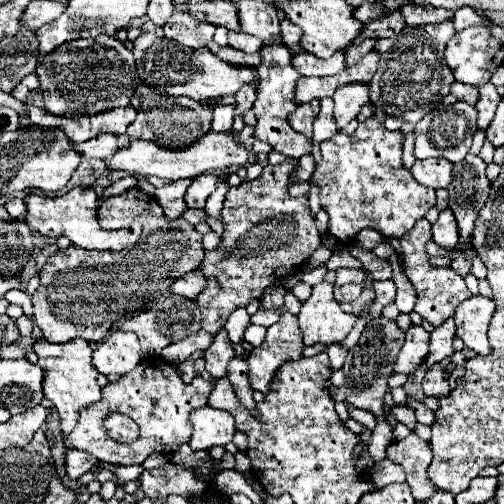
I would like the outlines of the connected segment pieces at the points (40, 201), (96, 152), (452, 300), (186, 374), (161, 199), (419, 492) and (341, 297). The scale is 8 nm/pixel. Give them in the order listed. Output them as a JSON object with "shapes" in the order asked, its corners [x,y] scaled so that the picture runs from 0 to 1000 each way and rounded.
{"shapes":[[[[145,373],[133,385],[121,389],[89,389],[89,385],[54,385],[50,393],[54,409],[54,448],[62,456],[73,456],[93,468],[121,468],[129,464],[149,488],[177,492],[177,496],[240,496],[260,492],[282,460],[282,446],[266,440],[264,452],[242,452],[232,456],[204,456],[192,444],[192,409],[196,389],[185,373]]],[[[196,266],[173,282],[149,286],[149,298],[161,302],[173,313],[216,313],[236,294],[236,270],[232,266]]],[[[835,433],[823,452],[815,460],[808,460],[808,468],[800,468],[792,476],[796,484],[796,500],[792,500],[792,512],[796,512],[796,528],[800,528],[800,544],[808,548],[808,556],[819,563],[823,579],[827,579],[827,607],[823,607],[823,619],[851,635],[859,647],[875,647],[891,627],[903,623],[903,611],[911,599],[927,595],[935,587],[935,579],[927,575],[919,552],[911,544],[903,544],[895,532],[863,532],[855,528],[855,508],[847,500],[847,480],[855,480],[859,468],[855,468],[855,444],[847,433]]],[[[391,694],[367,718],[359,720],[353,726],[355,740],[359,742],[361,754],[375,762],[379,760],[379,754],[389,746],[389,738],[383,728],[383,720],[389,712],[403,706],[403,696]]],[[[347,357],[347,361],[335,361],[319,373],[312,373],[304,393],[323,413],[323,425],[331,429],[331,437],[351,437],[359,429],[359,421],[371,413],[363,385],[375,373],[375,365],[379,365],[379,357]]],[[[812,861],[804,873],[784,873],[768,885],[768,909],[800,925],[808,940],[808,960],[823,992],[843,992],[855,976],[867,976],[847,952],[847,925],[855,921],[855,889],[843,873]]],[[[688,563],[688,567],[665,567],[665,595],[669,599],[704,599],[716,583],[712,563]]]]}

